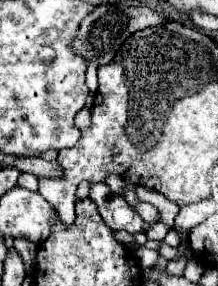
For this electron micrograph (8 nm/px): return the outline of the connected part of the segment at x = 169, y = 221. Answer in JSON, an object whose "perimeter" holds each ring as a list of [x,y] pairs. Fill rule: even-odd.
{"perimeter":[[[141,186],[141,189],[143,189],[143,191],[153,191],[150,194],[149,201],[152,204],[154,202],[155,207],[157,208],[157,210],[160,213],[161,220],[163,221],[163,223],[168,225],[171,229],[173,229],[174,228],[174,219],[180,210],[179,206],[177,204],[169,201],[168,199],[164,198],[164,196],[162,194],[160,194],[159,192],[156,192],[155,190],[147,190],[150,188],[146,188],[143,186]],[[156,193],[159,195],[162,195],[161,200],[159,200]]]}

